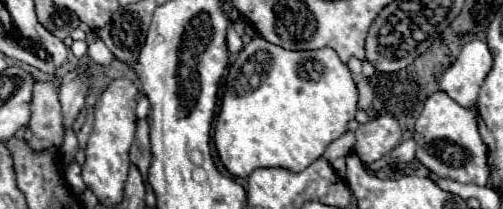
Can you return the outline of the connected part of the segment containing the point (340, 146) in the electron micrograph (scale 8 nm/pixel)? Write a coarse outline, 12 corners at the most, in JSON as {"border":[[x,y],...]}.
{"border":[[354,132],[340,136],[326,148],[324,158],[334,162],[336,158],[354,152]]}

